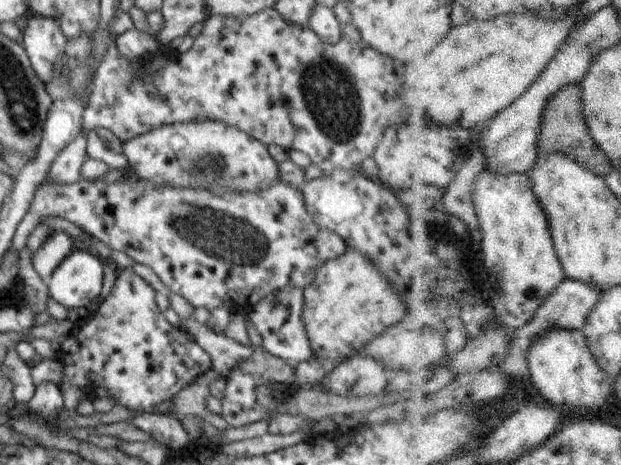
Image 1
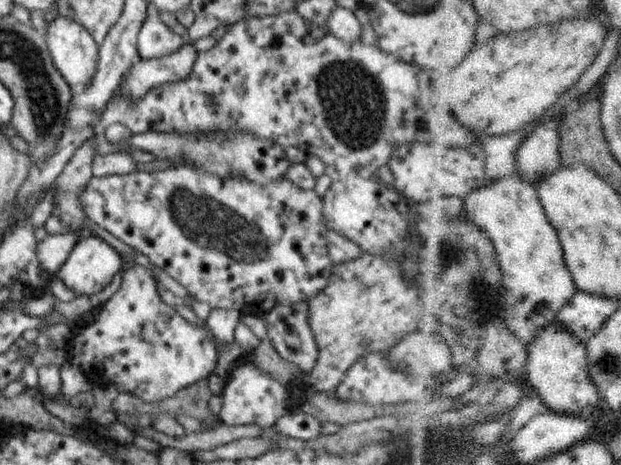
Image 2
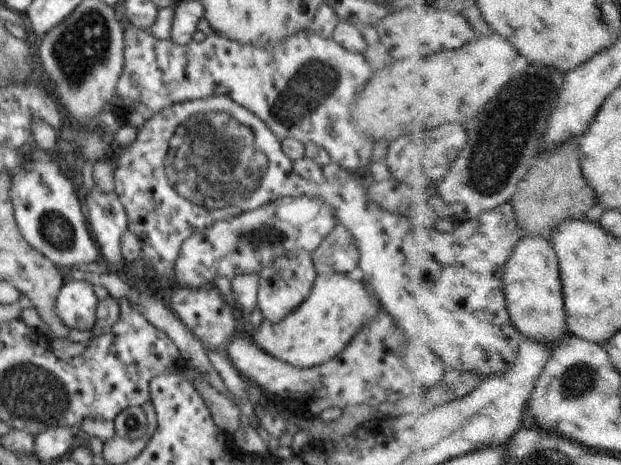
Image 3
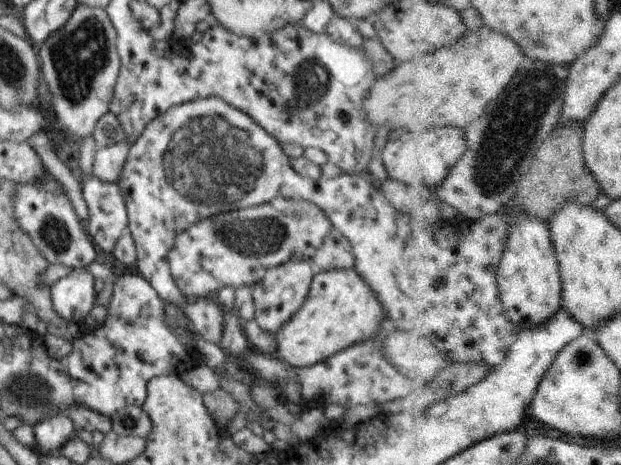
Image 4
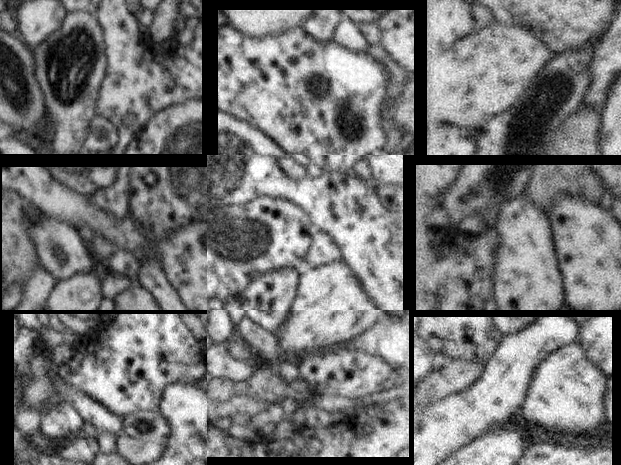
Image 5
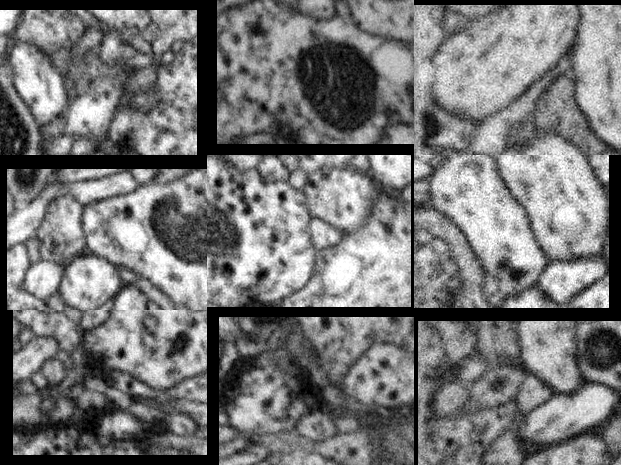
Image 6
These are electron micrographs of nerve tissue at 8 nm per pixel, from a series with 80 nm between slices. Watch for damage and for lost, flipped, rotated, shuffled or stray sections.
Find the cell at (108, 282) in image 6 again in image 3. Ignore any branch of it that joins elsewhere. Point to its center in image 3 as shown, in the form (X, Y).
(77, 302)

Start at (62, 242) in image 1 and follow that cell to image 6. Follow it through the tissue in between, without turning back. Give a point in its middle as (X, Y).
(42, 279)

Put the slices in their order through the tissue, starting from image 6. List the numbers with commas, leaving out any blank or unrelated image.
6, 2, 1, 5, 4, 3

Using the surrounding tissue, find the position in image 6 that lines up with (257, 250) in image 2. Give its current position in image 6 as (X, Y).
(241, 245)

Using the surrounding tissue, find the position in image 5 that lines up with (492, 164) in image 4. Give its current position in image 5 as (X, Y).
(493, 173)

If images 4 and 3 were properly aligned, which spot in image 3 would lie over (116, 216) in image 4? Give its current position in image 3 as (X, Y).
(116, 216)

